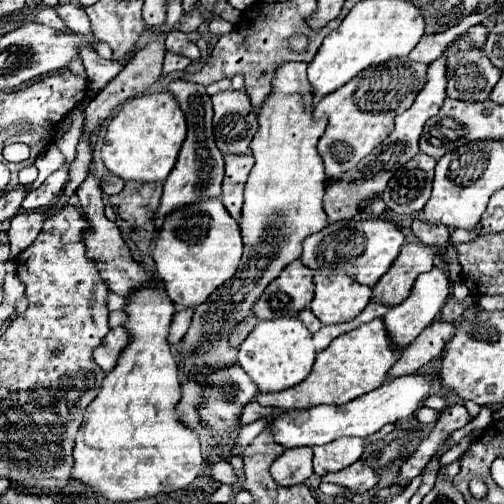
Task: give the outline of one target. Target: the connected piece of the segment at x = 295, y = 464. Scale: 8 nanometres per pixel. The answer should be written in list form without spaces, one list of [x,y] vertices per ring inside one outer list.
[[[288,448],[280,458],[274,460],[272,468],[272,478],[282,484],[282,486],[294,486],[302,484],[308,480],[314,470],[312,470],[312,448]]]

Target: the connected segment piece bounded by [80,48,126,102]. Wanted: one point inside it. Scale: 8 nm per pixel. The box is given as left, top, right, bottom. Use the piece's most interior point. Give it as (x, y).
(100, 72)

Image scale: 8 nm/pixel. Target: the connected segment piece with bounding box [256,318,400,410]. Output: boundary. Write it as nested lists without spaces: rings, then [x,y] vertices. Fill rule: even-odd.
[[[374,318],[368,324],[362,324],[346,334],[340,334],[326,350],[316,356],[316,364],[312,374],[294,386],[292,390],[282,390],[280,394],[258,394],[258,402],[262,406],[276,406],[282,410],[302,410],[318,404],[346,404],[368,390],[384,384],[388,378],[388,370],[398,360],[398,350],[390,340],[390,334],[384,326],[382,318]]]

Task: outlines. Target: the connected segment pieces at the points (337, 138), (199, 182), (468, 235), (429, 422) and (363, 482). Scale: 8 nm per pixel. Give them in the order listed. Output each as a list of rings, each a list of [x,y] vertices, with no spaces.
[[[392,58],[392,62],[384,62],[384,66],[372,66],[372,70],[364,70],[360,78],[352,78],[352,82],[336,90],[336,94],[328,94],[328,98],[322,98],[314,106],[316,120],[322,116],[328,118],[326,132],[318,140],[318,154],[324,160],[328,178],[338,178],[340,174],[354,168],[360,162],[360,158],[368,156],[380,142],[384,142],[390,136],[390,132],[394,130],[394,118],[414,102],[416,94],[420,92],[420,86],[424,86],[424,70],[426,64],[412,62],[410,58]]]
[[[174,80],[168,84],[168,92],[174,94],[180,110],[186,116],[188,124],[188,136],[180,148],[178,160],[170,172],[170,176],[164,182],[164,198],[160,202],[160,210],[156,214],[156,228],[160,228],[160,222],[164,220],[164,214],[172,210],[172,206],[184,206],[184,202],[198,202],[200,198],[212,198],[220,196],[220,184],[224,178],[224,156],[214,144],[212,134],[212,96],[206,94],[206,88],[202,84],[186,82],[186,80]]]
[[[452,230],[450,238],[448,238],[448,244],[462,244],[462,242],[468,242],[468,240],[474,240],[476,238],[476,230],[474,232],[468,232],[468,230]]]
[[[422,406],[418,412],[416,412],[416,418],[420,424],[426,424],[426,426],[436,426],[438,418],[440,418],[440,412],[434,410],[434,408],[428,408],[428,406]]]
[[[354,462],[352,466],[336,472],[336,474],[326,474],[322,478],[322,482],[332,482],[332,484],[340,484],[344,488],[356,494],[362,494],[366,490],[370,490],[376,484],[376,476],[372,472],[372,468],[366,468],[366,464],[362,462]]]

